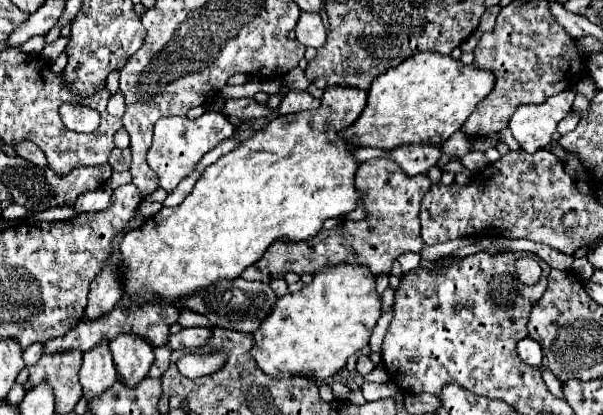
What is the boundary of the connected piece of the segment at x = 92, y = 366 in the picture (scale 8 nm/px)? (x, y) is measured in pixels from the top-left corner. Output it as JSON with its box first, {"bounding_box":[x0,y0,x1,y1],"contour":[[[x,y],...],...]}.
{"bounding_box":[80,339,116,399],"contour":[[[102,339],[96,347],[84,353],[84,363],[80,369],[80,385],[84,389],[84,399],[94,399],[104,393],[116,381],[116,369],[112,353],[108,349],[108,339]]]}

